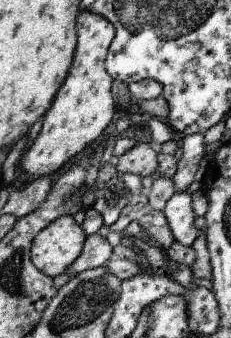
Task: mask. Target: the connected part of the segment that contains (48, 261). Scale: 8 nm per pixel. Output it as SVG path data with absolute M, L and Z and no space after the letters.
M70 214L57 217L34 238L32 263L54 278L80 255L87 236Z

